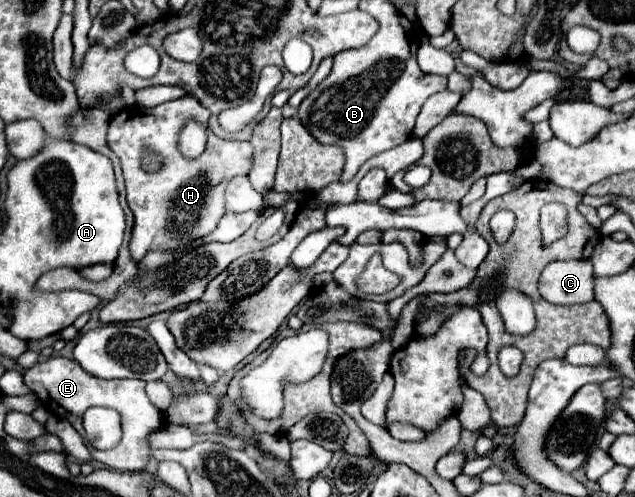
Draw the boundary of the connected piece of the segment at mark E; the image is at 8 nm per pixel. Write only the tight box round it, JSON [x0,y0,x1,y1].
[24,358,164,472]

